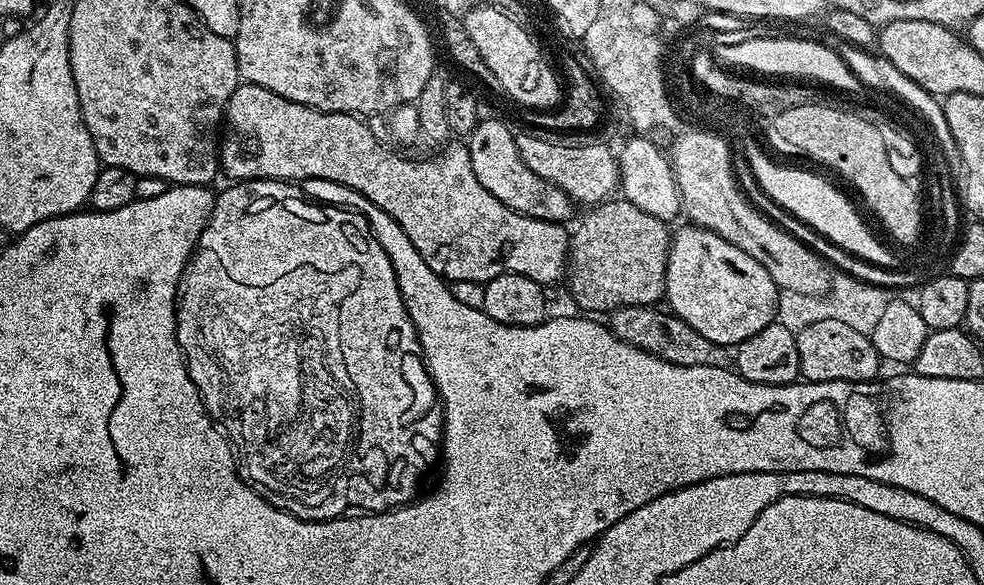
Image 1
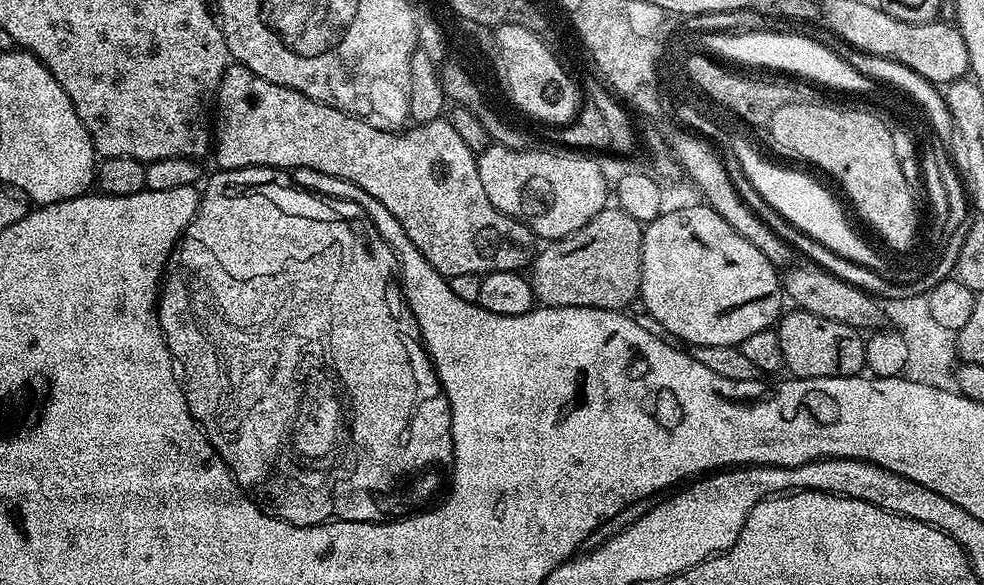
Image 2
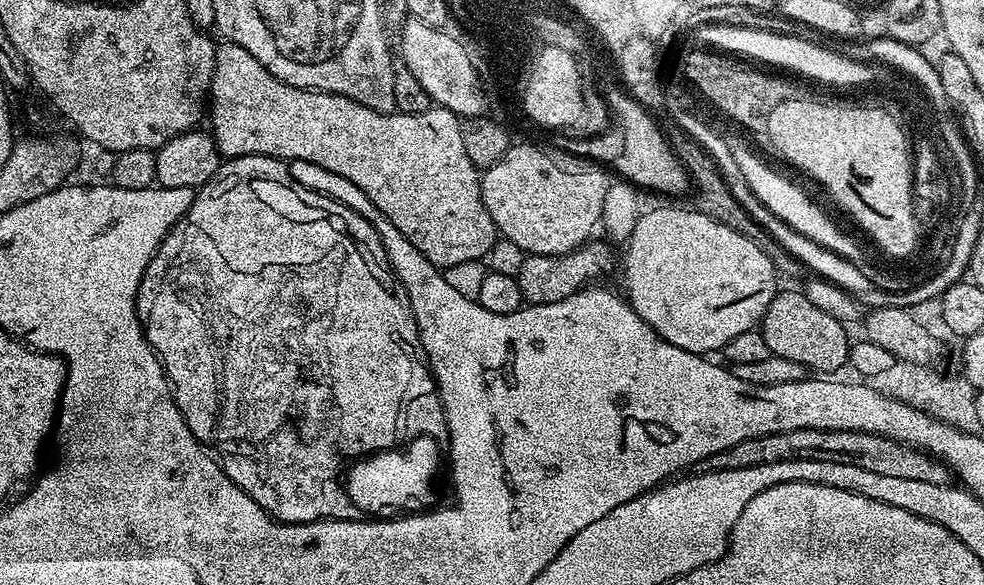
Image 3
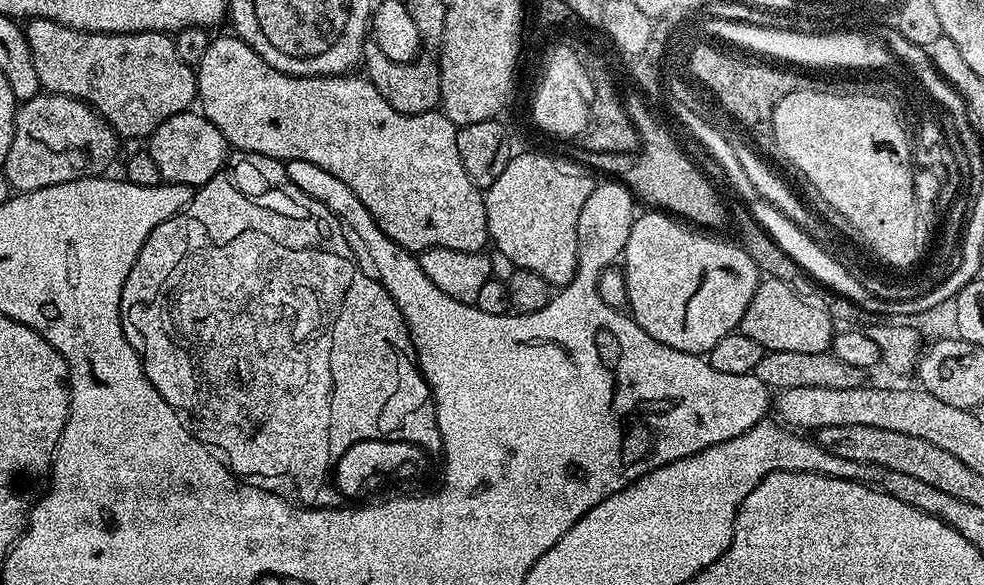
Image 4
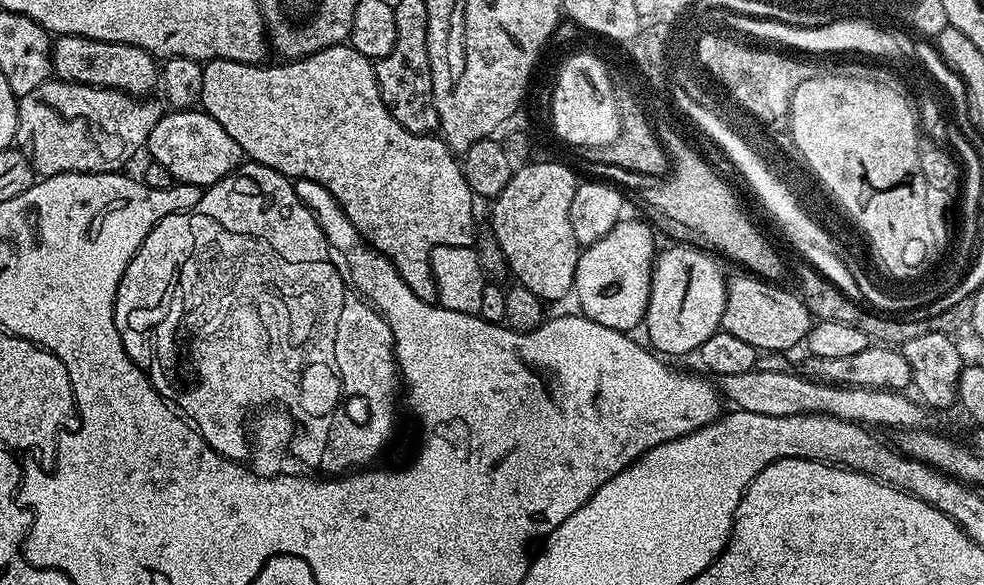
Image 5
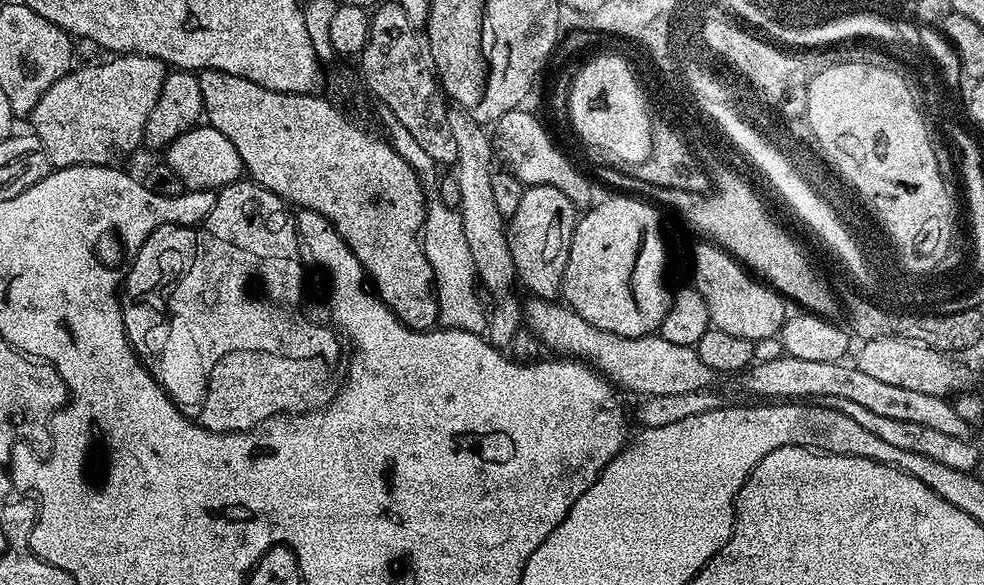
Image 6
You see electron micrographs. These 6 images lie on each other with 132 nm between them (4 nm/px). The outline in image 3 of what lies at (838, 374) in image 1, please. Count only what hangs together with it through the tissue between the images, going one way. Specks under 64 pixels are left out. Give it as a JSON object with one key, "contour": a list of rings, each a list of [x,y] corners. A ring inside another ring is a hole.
{"contour":[[[777,291],[776,297],[770,302],[758,330],[766,338],[766,346],[771,355],[778,358],[790,358],[790,362],[798,362],[804,369],[816,374],[829,374],[847,365],[850,339],[849,329],[841,322],[818,310],[817,306],[809,301],[803,291]]]}

